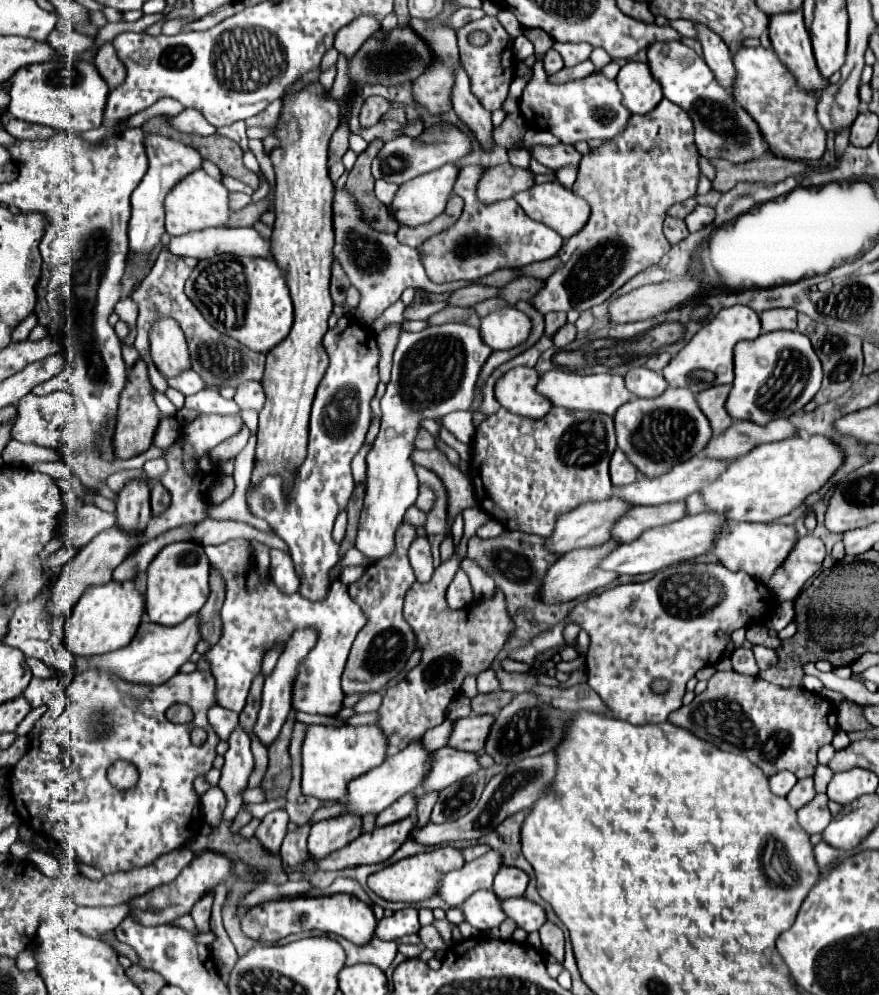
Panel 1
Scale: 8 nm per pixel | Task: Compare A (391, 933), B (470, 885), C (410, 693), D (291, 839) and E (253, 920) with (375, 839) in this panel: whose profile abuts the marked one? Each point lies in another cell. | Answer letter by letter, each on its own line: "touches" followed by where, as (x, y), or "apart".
A: apart
B: apart
C: apart
D: touches (302, 864)
E: apart

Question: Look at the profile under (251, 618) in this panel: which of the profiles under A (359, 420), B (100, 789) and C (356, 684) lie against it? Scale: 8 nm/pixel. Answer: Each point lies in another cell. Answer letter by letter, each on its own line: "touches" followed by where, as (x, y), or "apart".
A: touches (315, 599)
B: touches (214, 687)
C: touches (353, 639)

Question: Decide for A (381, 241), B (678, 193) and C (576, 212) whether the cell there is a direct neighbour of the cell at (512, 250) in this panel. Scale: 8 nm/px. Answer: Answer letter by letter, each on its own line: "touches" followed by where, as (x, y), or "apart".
A: touches (431, 279)
B: touches (560, 248)
C: touches (537, 220)

